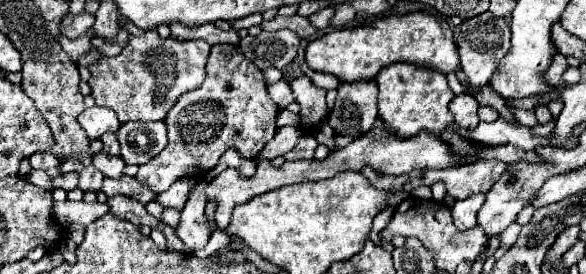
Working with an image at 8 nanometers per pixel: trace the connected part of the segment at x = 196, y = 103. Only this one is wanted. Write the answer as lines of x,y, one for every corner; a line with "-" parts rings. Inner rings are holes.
216,44
210,50
202,86
180,96
166,116
168,146
138,168
136,180
154,192
164,192
180,178
212,170
228,148
236,148
244,158
254,158
274,138
276,114
278,108
268,98
262,70
244,60
238,46

